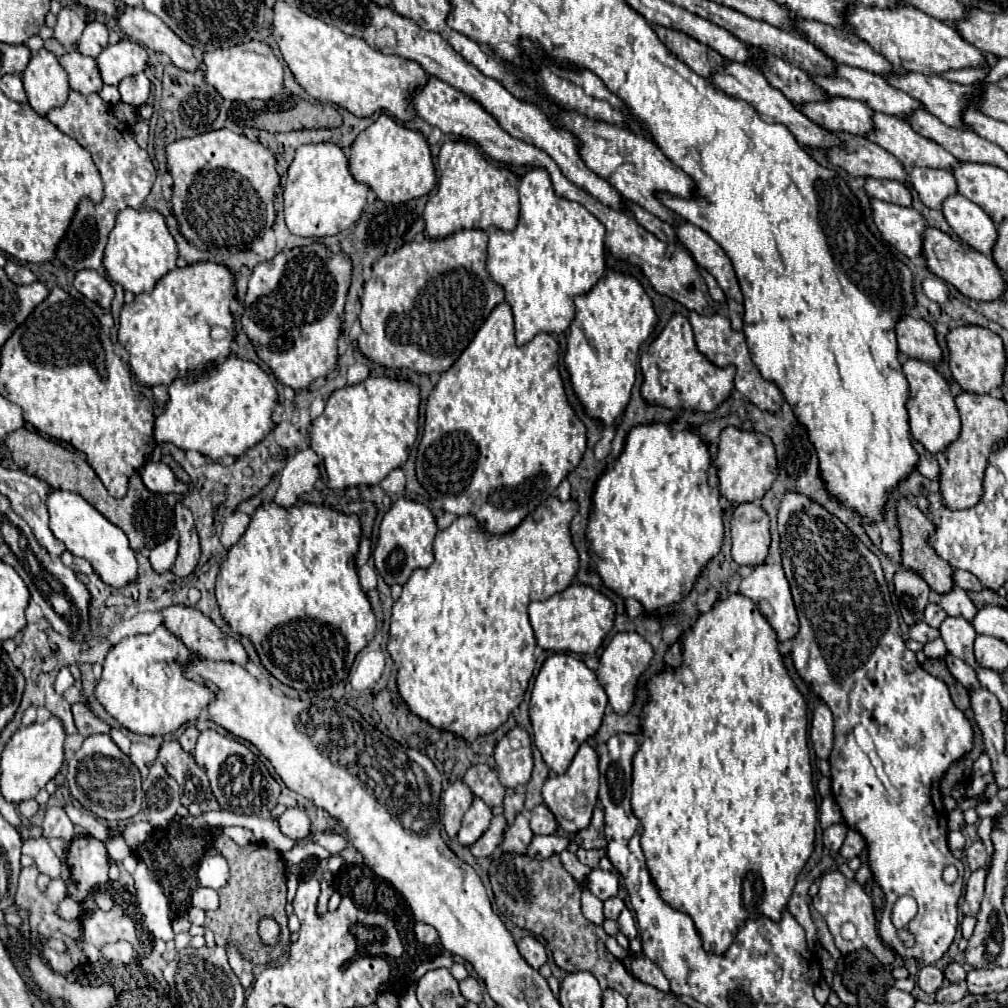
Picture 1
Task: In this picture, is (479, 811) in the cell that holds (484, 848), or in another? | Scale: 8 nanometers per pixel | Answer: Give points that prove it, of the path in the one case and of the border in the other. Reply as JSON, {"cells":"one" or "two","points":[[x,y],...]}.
{"cells":"two","points":[[469,848],[486,832],[486,829],[488,829],[488,827],[490,826],[493,817]]}

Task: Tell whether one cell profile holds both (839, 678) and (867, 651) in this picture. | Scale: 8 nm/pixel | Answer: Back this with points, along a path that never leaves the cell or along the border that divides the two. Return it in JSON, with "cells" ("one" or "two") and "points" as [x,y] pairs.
{"cells":"one","points":[[849,661]]}

